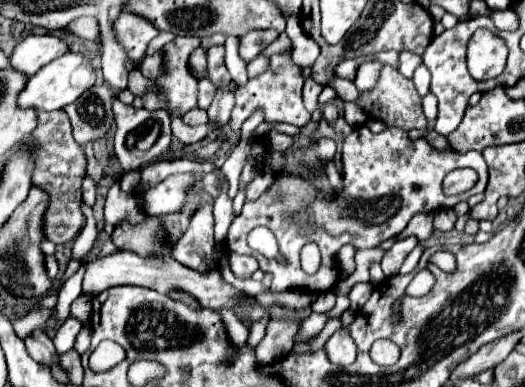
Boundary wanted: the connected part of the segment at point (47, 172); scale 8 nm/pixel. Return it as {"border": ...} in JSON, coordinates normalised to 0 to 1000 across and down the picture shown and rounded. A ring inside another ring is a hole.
{"border":[[[120,282],[97,292],[90,287],[74,292],[74,323],[51,364],[59,370],[67,364],[78,380],[70,432],[63,442],[63,478],[82,483],[97,504],[93,540],[86,550],[86,612],[105,633],[124,633],[150,607],[162,576],[162,561],[154,550],[154,473],[166,442],[166,411],[158,380],[143,370],[131,302],[124,297]]]}

